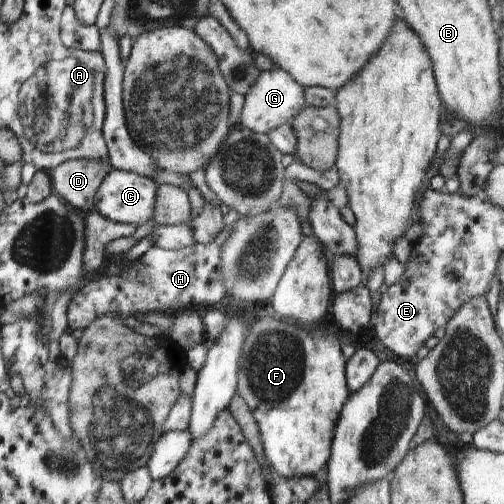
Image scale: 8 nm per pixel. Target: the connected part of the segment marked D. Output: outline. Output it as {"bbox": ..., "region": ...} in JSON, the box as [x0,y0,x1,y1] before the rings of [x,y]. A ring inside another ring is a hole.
{"bbox":[49,160,111,214],"region":[[[68,160],[49,172],[53,194],[60,195],[84,214],[93,211],[99,187],[111,169],[109,161]]]}

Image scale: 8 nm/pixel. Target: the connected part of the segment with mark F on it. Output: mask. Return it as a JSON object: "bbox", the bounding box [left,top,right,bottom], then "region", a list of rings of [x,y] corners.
{"bbox":[237,314,351,478],"region":[[[275,314],[258,318],[246,334],[240,372],[238,372],[237,394],[244,399],[254,415],[260,429],[260,437],[266,461],[282,478],[316,477],[327,466],[332,440],[344,404],[351,393],[345,378],[342,345],[332,334],[304,330],[300,325],[282,322]]]}

